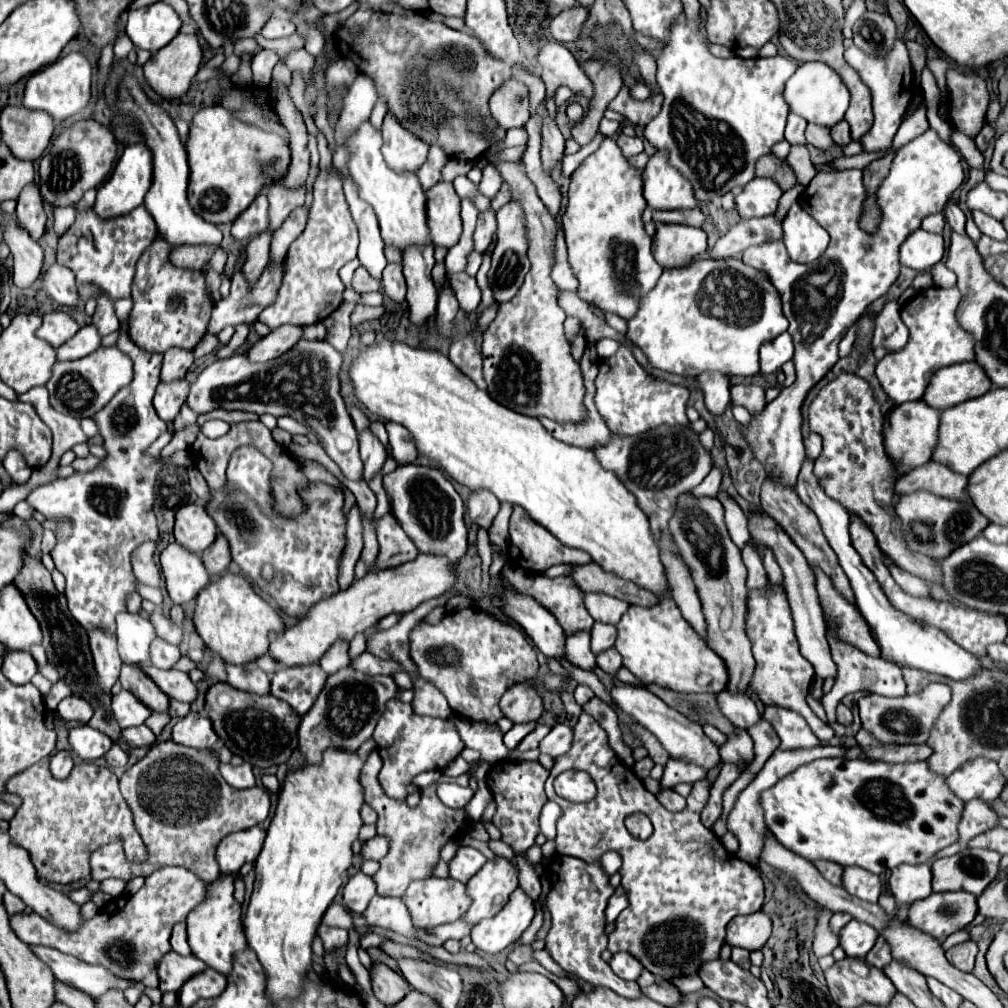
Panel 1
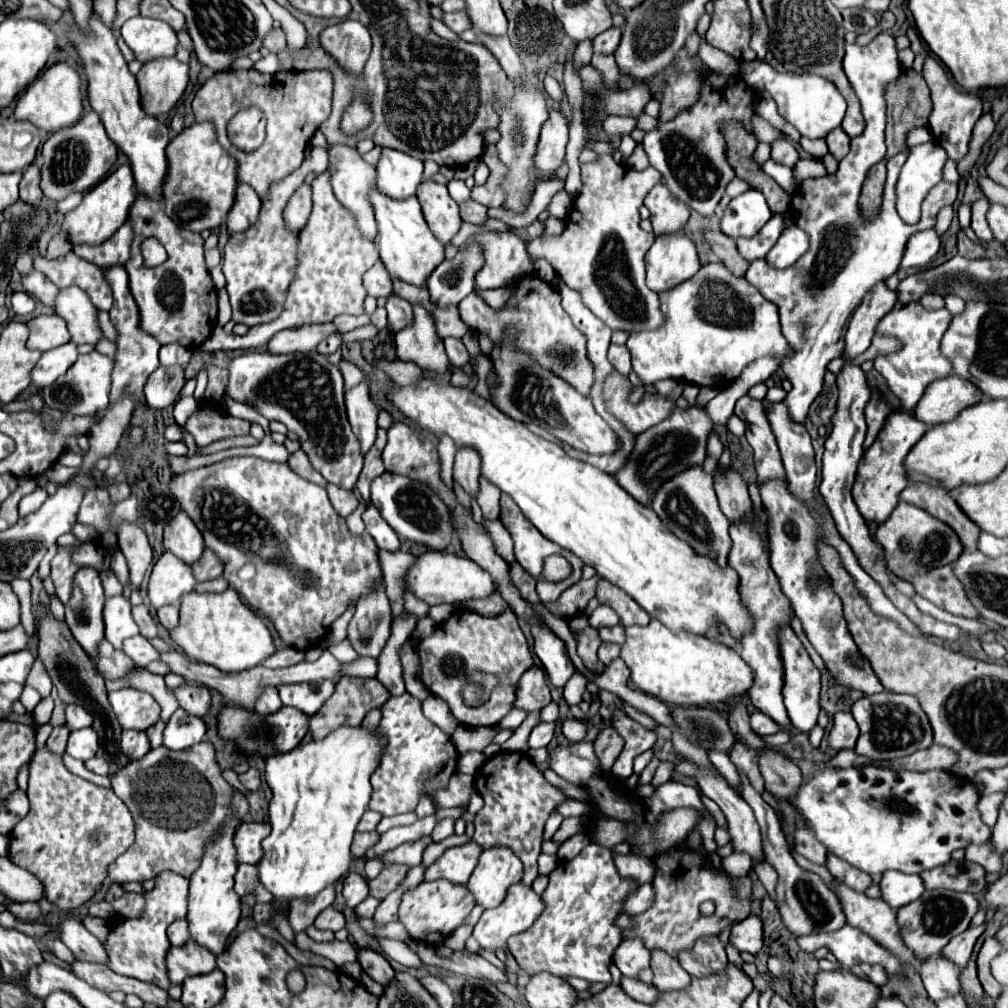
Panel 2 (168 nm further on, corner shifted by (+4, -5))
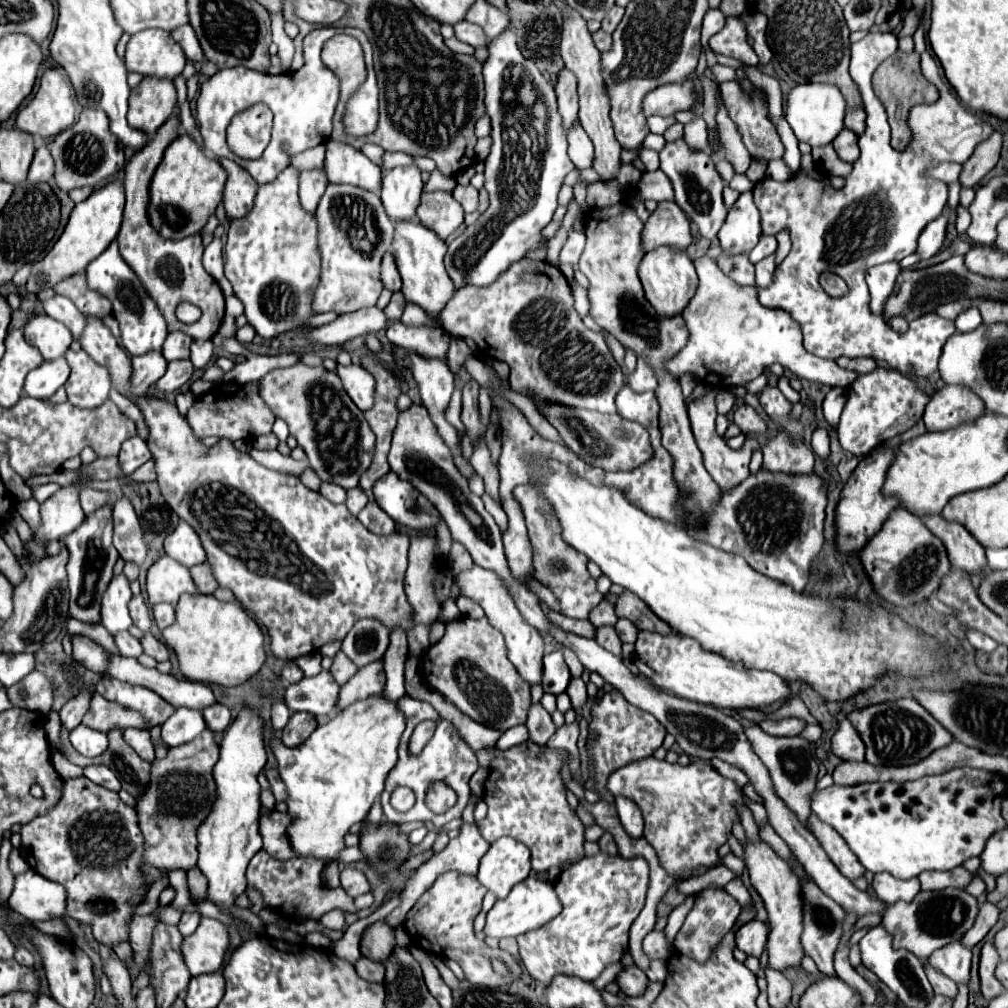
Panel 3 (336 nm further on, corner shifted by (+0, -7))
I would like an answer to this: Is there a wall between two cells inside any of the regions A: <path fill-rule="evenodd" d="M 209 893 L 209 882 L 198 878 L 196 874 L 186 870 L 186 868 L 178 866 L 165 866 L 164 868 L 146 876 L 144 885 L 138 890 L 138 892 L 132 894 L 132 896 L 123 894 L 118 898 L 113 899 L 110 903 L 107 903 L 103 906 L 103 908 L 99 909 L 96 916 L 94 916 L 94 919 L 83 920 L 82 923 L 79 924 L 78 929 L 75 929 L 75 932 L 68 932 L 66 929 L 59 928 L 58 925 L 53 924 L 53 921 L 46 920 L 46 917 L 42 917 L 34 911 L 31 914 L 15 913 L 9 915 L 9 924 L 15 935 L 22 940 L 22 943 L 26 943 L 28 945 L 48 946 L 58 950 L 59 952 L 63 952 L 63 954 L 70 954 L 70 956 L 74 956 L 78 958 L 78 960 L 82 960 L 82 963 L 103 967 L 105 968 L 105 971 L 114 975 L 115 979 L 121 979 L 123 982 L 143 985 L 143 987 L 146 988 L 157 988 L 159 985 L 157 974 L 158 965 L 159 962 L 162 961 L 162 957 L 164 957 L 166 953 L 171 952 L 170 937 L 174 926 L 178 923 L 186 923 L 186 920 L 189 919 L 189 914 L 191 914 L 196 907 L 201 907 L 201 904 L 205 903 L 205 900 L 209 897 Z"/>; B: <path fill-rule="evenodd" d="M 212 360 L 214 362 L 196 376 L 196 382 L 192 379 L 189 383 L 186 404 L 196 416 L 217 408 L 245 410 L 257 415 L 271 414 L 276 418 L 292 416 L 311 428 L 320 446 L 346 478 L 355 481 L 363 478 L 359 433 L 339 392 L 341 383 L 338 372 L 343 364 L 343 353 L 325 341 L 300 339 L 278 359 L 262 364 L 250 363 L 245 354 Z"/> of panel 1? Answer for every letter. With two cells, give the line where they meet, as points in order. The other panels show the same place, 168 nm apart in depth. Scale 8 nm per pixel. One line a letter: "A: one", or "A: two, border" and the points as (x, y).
A: one
B: one

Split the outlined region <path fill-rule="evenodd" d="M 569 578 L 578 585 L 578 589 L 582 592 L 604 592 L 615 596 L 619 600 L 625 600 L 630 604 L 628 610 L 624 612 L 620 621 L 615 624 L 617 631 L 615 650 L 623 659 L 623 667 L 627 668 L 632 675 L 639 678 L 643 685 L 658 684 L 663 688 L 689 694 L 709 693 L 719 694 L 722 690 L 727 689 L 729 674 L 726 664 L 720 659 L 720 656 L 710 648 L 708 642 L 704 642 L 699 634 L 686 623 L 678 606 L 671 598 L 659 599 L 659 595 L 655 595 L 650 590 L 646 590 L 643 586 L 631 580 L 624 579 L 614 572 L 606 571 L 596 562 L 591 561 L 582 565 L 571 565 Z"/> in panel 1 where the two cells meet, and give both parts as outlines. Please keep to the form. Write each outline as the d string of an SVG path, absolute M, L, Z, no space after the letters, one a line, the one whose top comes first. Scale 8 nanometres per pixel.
M594 561L582 565L571 565L569 578L584 593L604 592L619 600L625 600L627 604L637 604L642 607L655 606L659 602L659 595L614 572L603 570Z
M671 598L659 599L655 606L642 607L631 604L624 612L620 621L615 624L617 631L615 650L623 659L623 667L627 668L632 675L639 678L643 685L658 684L663 688L689 694L709 693L719 694L727 689L729 674L726 664L720 656L710 648L708 642L704 642L699 634L686 623L678 606Z

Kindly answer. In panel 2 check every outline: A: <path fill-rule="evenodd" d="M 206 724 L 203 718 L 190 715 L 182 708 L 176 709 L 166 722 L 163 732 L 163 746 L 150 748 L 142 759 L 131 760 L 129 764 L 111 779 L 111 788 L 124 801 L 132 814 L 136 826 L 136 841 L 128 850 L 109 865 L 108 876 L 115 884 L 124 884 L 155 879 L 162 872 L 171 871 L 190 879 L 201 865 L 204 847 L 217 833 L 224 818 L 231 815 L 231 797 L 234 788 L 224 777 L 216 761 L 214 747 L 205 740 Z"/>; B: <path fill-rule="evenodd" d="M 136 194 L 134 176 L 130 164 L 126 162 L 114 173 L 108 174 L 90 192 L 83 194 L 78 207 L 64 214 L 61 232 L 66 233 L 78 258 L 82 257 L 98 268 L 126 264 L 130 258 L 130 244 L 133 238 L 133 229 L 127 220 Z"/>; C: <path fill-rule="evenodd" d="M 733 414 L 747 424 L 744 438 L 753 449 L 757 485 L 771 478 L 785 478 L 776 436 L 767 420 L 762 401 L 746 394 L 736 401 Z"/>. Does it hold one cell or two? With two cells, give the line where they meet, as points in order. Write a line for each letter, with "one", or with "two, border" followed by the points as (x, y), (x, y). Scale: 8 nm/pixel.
A: two, border (204, 740), (202, 739), (180, 750), (163, 746)
B: two, border (126, 222), (100, 243), (95, 245), (76, 244), (73, 248)
C: one

